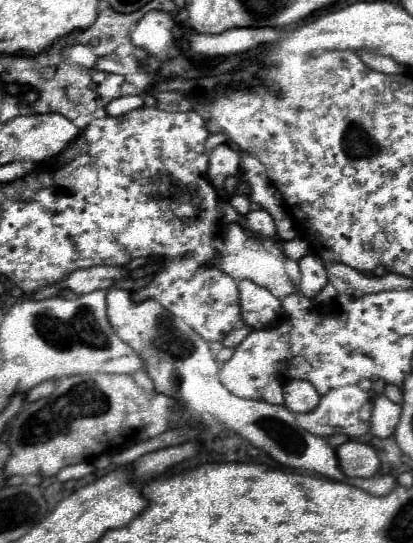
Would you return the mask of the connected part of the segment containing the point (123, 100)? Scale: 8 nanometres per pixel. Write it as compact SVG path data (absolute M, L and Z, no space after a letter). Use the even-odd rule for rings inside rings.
M138 95L118 97L118 99L114 99L112 103L106 105L106 113L108 115L126 115L126 113L130 113L130 111L134 111L134 109L138 109L142 105L144 105L144 101Z

